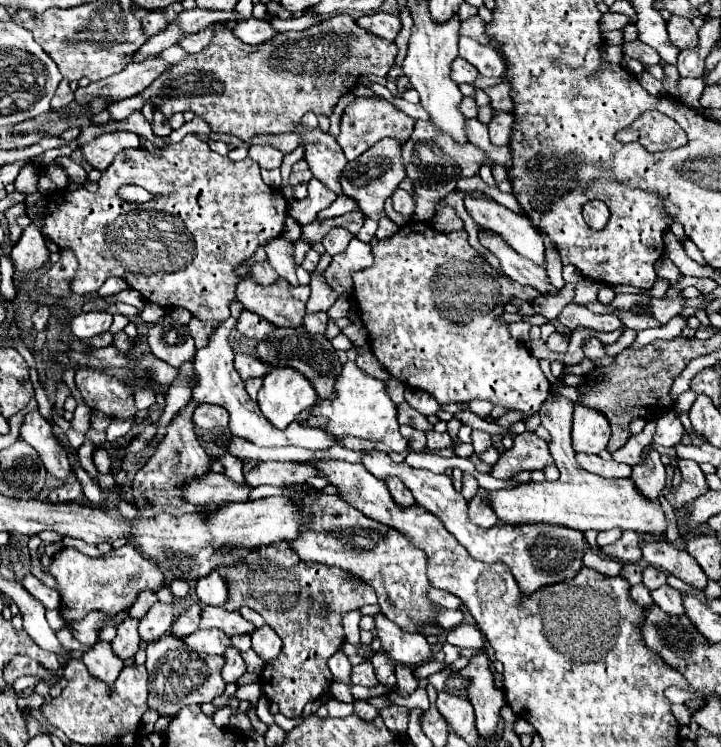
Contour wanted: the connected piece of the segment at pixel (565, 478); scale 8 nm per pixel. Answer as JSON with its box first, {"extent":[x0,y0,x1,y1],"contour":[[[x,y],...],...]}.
{"extent":[488,397,666,533],"contour":[[[558,397],[554,403],[544,403],[540,409],[542,427],[550,433],[550,453],[560,469],[560,479],[554,483],[522,483],[514,489],[490,491],[488,501],[496,517],[508,525],[534,525],[534,523],[550,523],[562,525],[578,531],[606,531],[606,529],[632,529],[636,533],[648,531],[666,531],[666,515],[660,503],[650,503],[650,499],[642,499],[632,479],[602,479],[600,475],[588,473],[580,469],[574,459],[574,449],[570,443],[570,419],[574,413],[572,401]]]}

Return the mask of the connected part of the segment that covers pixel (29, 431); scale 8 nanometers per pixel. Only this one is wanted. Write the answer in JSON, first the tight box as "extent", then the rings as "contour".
{"extent":[20,411,72,479],"contour":[[[28,411],[24,415],[20,439],[34,447],[48,473],[58,479],[66,479],[70,475],[72,467],[68,461],[68,449],[52,435],[52,425],[40,415],[40,411]]]}

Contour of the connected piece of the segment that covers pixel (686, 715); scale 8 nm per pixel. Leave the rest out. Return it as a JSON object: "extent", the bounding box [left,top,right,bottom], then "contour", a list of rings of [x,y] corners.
{"extent":[670,703,702,727],"contour":[[[680,703],[680,705],[670,705],[670,711],[672,711],[672,715],[674,715],[674,719],[676,719],[676,723],[678,723],[680,727],[686,727],[686,725],[690,723],[692,715],[694,715],[696,711],[700,711],[700,709],[702,709],[702,707],[692,709],[692,707],[688,707],[686,703]]]}

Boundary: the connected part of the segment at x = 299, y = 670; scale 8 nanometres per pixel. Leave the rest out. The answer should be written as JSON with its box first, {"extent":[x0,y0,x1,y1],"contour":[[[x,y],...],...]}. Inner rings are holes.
{"extent":[200,543,378,719],"contour":[[[278,543],[274,547],[270,545],[262,545],[254,551],[250,551],[244,559],[232,563],[232,565],[224,565],[224,567],[216,567],[216,571],[226,579],[228,583],[228,601],[222,607],[202,607],[202,615],[200,615],[200,629],[220,629],[224,631],[228,637],[240,635],[240,633],[252,633],[254,625],[248,623],[246,619],[242,619],[242,615],[238,613],[238,609],[242,605],[258,611],[266,625],[270,625],[278,637],[282,639],[282,651],[276,659],[272,659],[260,673],[260,685],[264,695],[278,703],[280,713],[288,719],[294,719],[302,713],[304,705],[308,701],[316,701],[322,693],[326,693],[332,685],[332,673],[328,669],[328,659],[342,647],[346,635],[344,635],[344,627],[342,627],[342,615],[348,611],[358,610],[362,605],[372,605],[374,601],[378,603],[374,589],[366,583],[366,585],[358,585],[358,587],[350,587],[350,583],[346,583],[346,579],[342,579],[342,575],[338,575],[340,569],[336,567],[328,567],[322,563],[304,563],[300,561],[300,557],[292,551],[290,543]],[[282,589],[284,589],[284,597],[286,597],[286,611],[282,611]],[[322,605],[327,605],[329,609],[328,615],[322,617],[320,609]]]}

